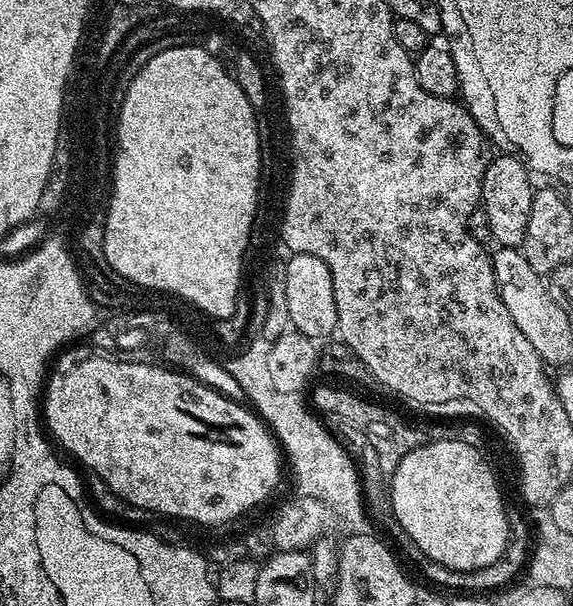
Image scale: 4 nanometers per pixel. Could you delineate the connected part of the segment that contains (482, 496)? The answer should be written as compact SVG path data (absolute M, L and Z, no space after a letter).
M432 440L401 459L391 483L390 503L397 511L399 529L407 541L438 565L455 569L459 573L468 573L489 567L489 563L497 563L505 551L509 536L505 497L499 494L499 485L494 475L487 470L478 451L476 446L467 442Z

